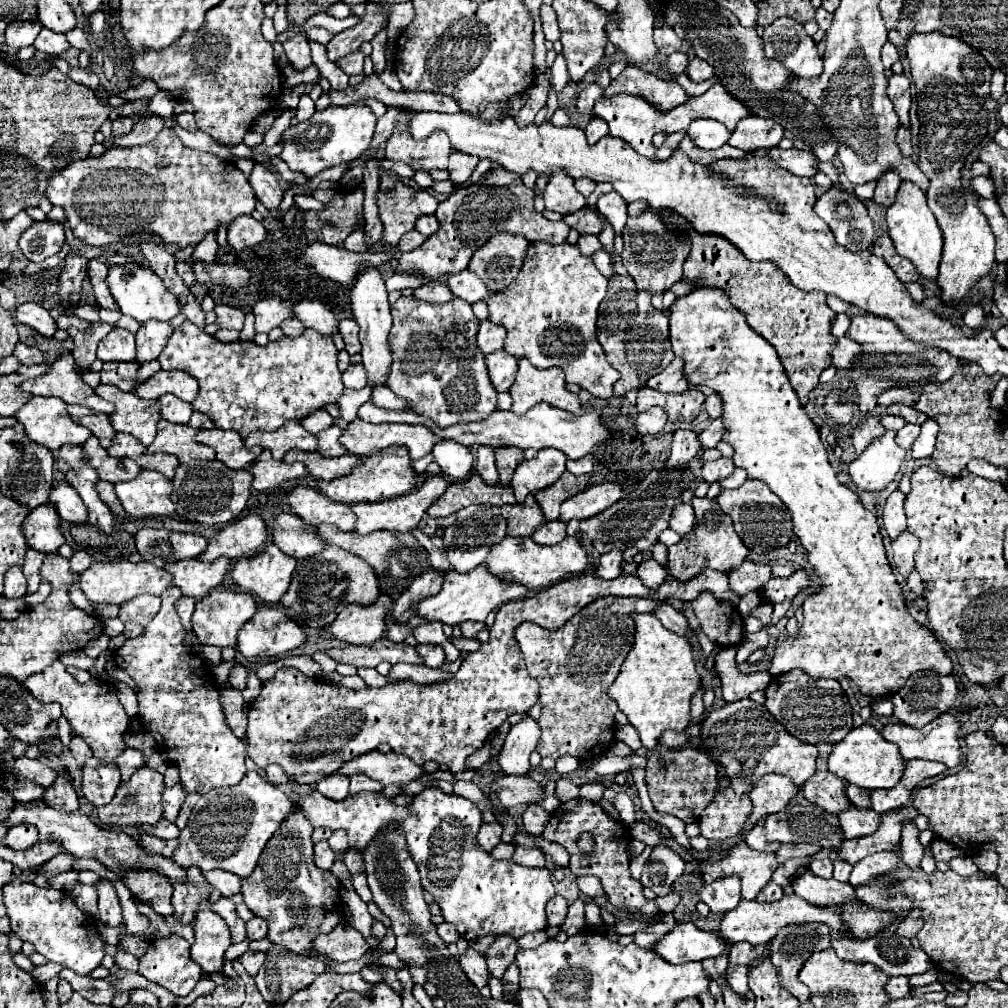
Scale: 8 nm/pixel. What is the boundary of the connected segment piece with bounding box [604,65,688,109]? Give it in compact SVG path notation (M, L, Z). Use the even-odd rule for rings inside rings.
M628 65L604 91L604 97L612 97L618 93L642 95L660 109L672 109L688 99L688 93L676 81L664 81L648 71Z

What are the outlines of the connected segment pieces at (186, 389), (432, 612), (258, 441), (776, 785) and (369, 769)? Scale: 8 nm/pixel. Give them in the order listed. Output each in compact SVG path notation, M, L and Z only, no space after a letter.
M160 369L156 375L152 375L150 379L138 385L136 395L142 399L158 399L166 393L172 393L182 401L194 401L198 389L200 389L198 381L192 375Z
M478 565L474 571L462 575L456 571L450 571L444 575L444 583L438 595L422 599L416 607L418 615L424 615L430 621L440 621L440 623L450 623L458 625L462 621L486 621L488 613L512 599L524 599L528 589L524 585L516 585L514 581L504 581L496 577L494 573L488 573L486 565Z
M286 421L280 429L276 429L272 433L256 431L244 443L248 447L260 445L264 449L270 449L274 459L282 459L290 449L316 451L316 435L306 431L300 421Z
M766 775L762 777L756 787L750 791L750 799L752 799L752 815L748 817L744 829L750 829L752 825L756 825L756 821L760 817L766 817L770 813L776 813L780 809L784 809L798 793L798 787L792 785L792 781L788 777L782 775Z
M372 751L372 753L364 753L364 757L354 757L348 761L348 765L340 767L340 775L358 775L364 773L370 779L386 785L404 785L410 783L414 779L418 779L424 769L416 763L412 763L408 757L400 757L398 753L380 753L380 751Z

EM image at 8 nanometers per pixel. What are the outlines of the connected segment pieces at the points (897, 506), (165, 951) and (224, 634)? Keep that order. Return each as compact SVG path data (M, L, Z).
M896 489L882 511L882 519L884 519L884 529L890 535L890 539L894 539L900 531L906 529L906 515L904 515L904 493L900 489Z
M176 933L148 941L138 973L174 995L188 995L200 981L200 965L190 959L190 945Z
M214 589L208 597L196 603L196 611L192 615L192 629L200 643L204 645L218 645L218 647L236 647L236 637L244 623L258 611L258 605L250 593L234 593Z

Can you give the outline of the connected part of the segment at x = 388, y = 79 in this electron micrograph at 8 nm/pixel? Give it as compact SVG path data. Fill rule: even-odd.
M386 67L386 73L376 73L376 75L380 77L380 81L382 81L388 89L392 89L392 91L400 91L400 89L402 89L402 85L400 85L394 69L388 69L388 67Z

